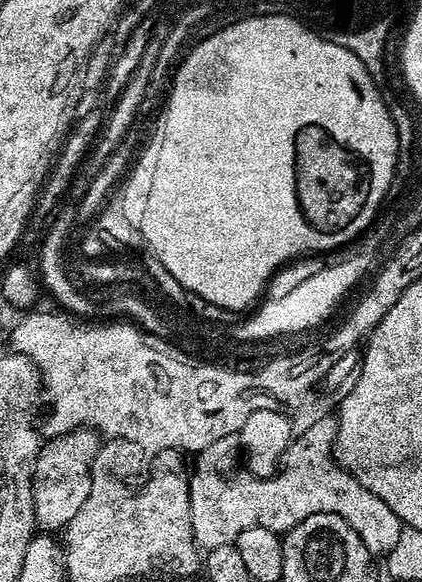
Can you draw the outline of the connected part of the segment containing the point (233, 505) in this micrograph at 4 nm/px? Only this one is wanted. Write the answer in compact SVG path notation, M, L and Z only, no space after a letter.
M320 416L309 429L296 433L287 450L284 451L281 459L281 465L271 478L255 478L244 476L240 482L223 482L223 478L218 474L219 462L214 458L214 453L203 452L198 455L195 462L195 470L190 471L189 481L189 516L191 517L191 527L195 537L196 546L204 551L213 548L221 548L221 544L232 544L245 528L269 528L274 534L282 535L284 532L291 530L301 520L305 520L314 514L332 514L341 516L357 536L361 536L361 544L369 548L372 556L386 556L397 544L397 536L405 529L403 521L369 488L365 488L354 478L347 470L343 469L335 461L335 432L337 422L334 417Z

